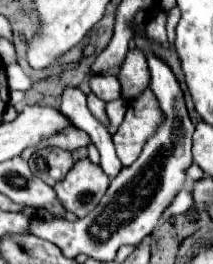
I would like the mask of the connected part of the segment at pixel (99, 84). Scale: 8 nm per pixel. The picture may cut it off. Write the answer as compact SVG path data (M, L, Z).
M103 74L103 76L93 76L91 78L91 90L95 96L99 96L101 100L105 102L111 102L111 100L117 100L121 98L121 84L115 76L111 74Z

